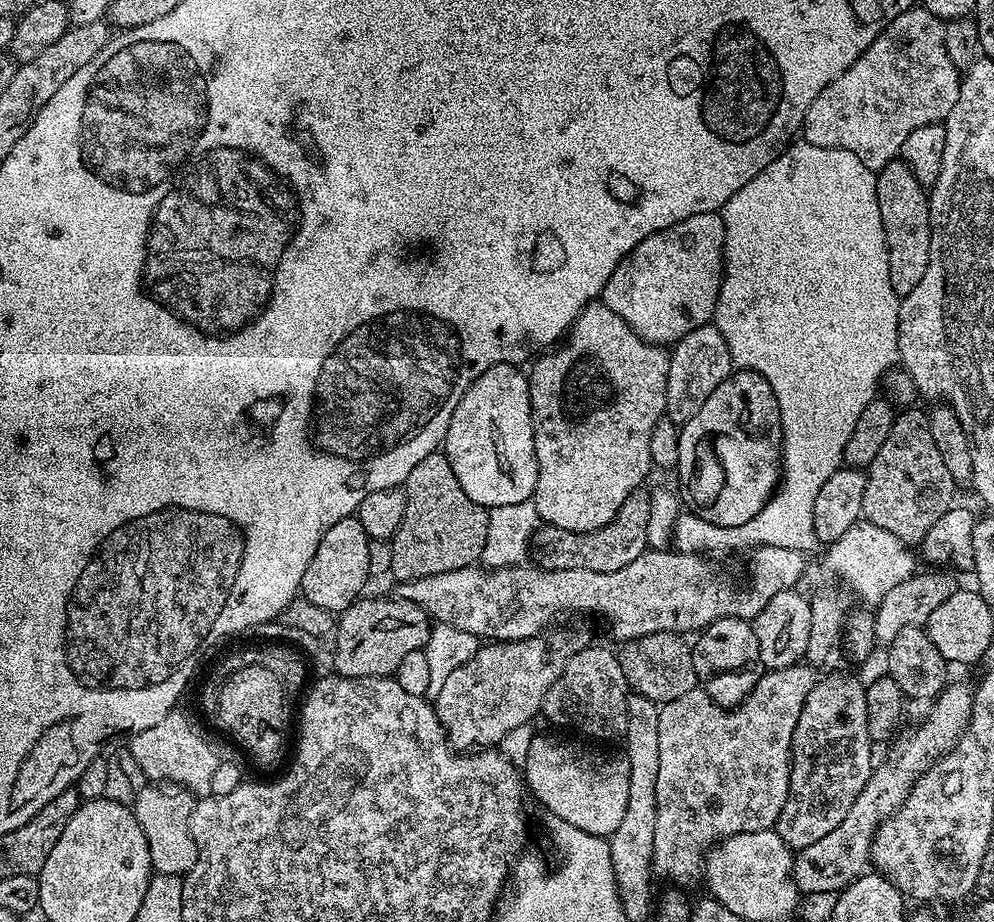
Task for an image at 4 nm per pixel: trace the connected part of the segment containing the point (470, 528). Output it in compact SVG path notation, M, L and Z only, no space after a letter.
M439 451L431 452L429 456L422 458L422 462L418 462L418 466L414 466L414 470L410 470L406 481L404 517L399 532L390 541L391 575L397 581L408 581L475 565L481 559L483 547L486 546L488 511L484 505L470 499L466 490L462 490L447 455Z

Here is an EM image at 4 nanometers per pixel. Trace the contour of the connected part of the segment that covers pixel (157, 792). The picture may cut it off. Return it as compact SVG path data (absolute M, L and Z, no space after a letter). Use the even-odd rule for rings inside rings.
M152 782L137 792L134 811L146 834L146 846L150 846L153 873L184 876L194 866L197 846L190 830L190 818L195 805L192 793L180 784Z

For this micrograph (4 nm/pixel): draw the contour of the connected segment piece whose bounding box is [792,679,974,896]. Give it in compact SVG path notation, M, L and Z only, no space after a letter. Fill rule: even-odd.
M955 680L945 684L936 699L927 705L928 713L924 721L914 725L904 737L901 735L891 745L893 748L889 750L888 757L873 767L869 781L854 799L846 818L814 845L808 845L795 853L792 880L797 893L809 892L812 896L820 896L823 892L836 894L856 877L864 875L870 864L872 839L880 821L885 816L892 816L897 808L904 805L916 779L952 749L970 722L973 685L964 680Z

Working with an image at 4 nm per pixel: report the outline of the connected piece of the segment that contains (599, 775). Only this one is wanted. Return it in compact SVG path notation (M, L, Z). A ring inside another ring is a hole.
M540 734L533 735L530 742L530 750L526 754L522 765L522 780L526 785L527 791L533 792L536 795L536 800L545 808L546 811L552 812L551 814L555 819L562 822L570 822L570 826L578 826L578 830L582 830L586 834L594 834L595 836L609 837L614 830L618 830L618 822L622 822L622 818L626 815L626 801L630 798L630 766L627 759L623 755L617 754L617 756L607 756L604 752L595 752L592 747L587 743L575 744L572 740L563 740L560 736L540 736Z

